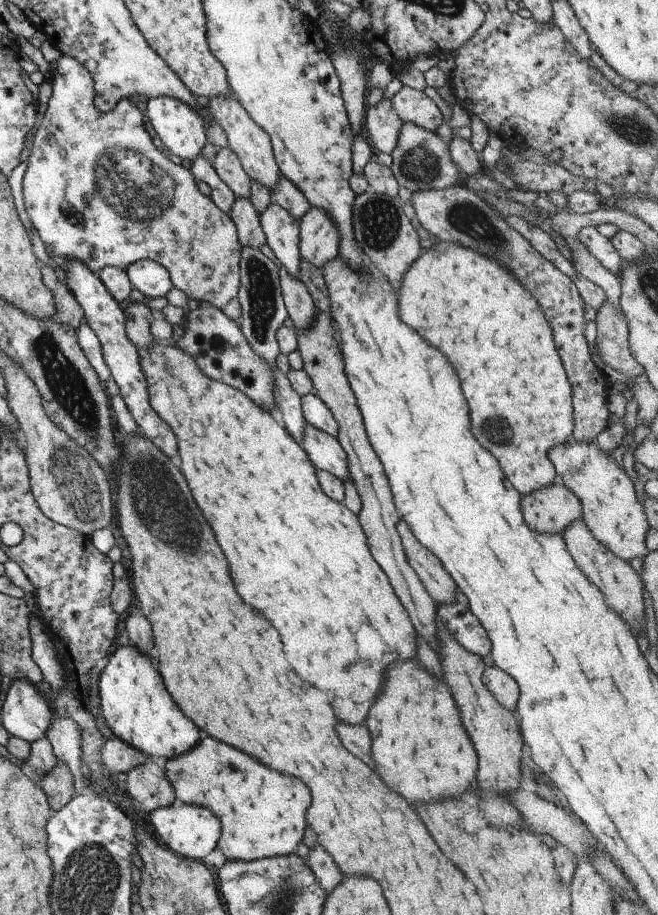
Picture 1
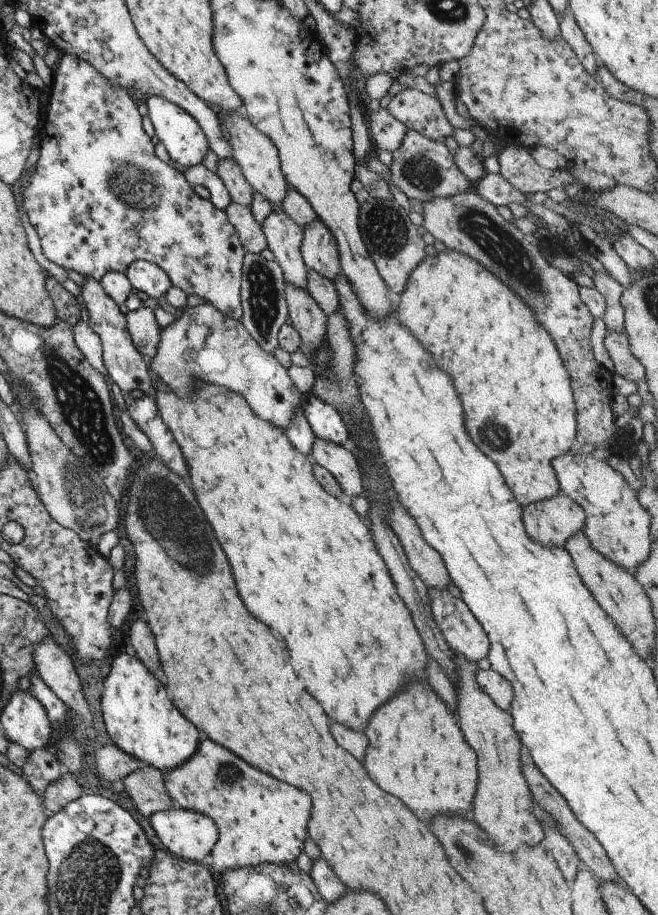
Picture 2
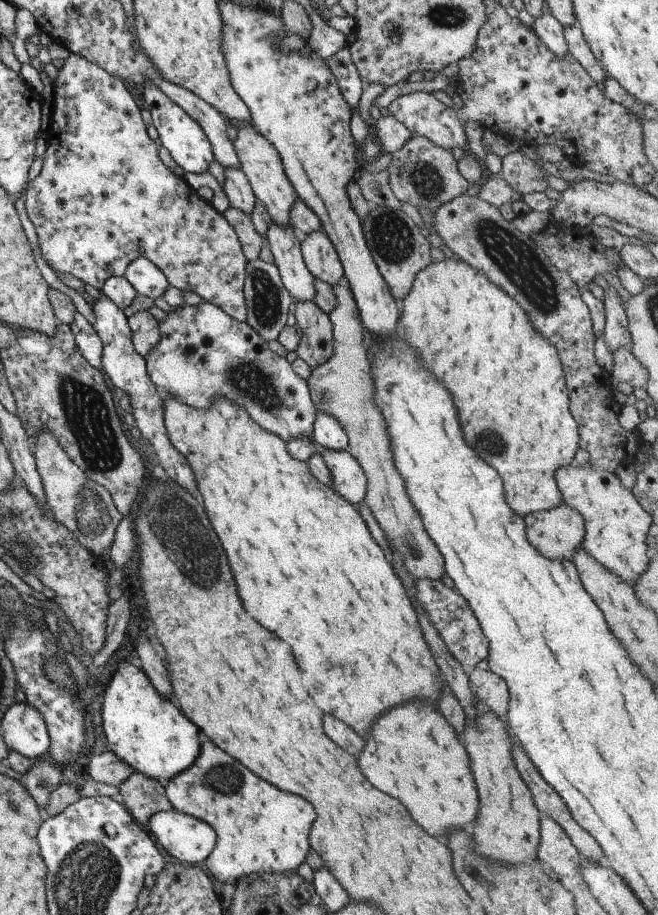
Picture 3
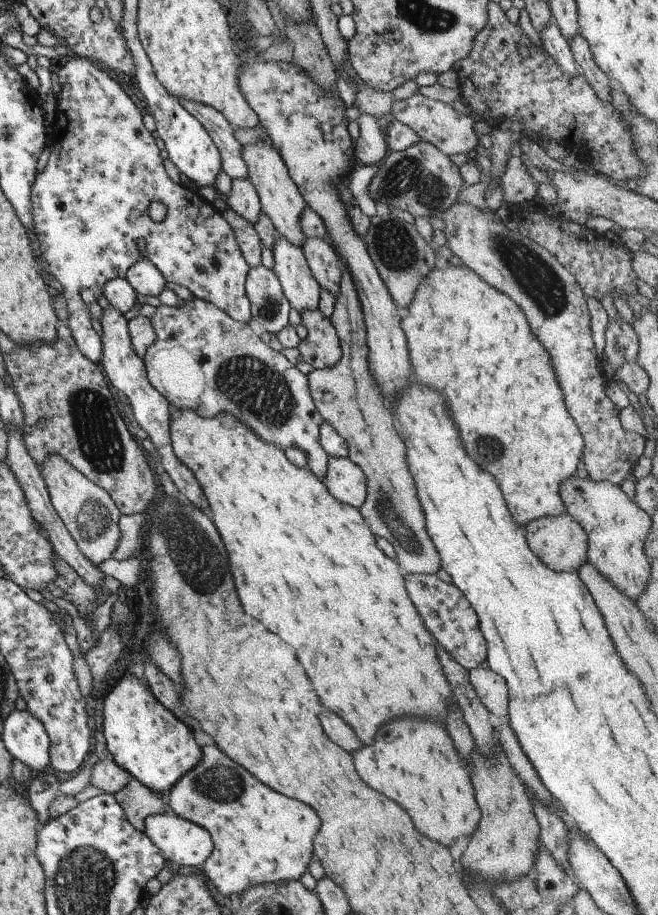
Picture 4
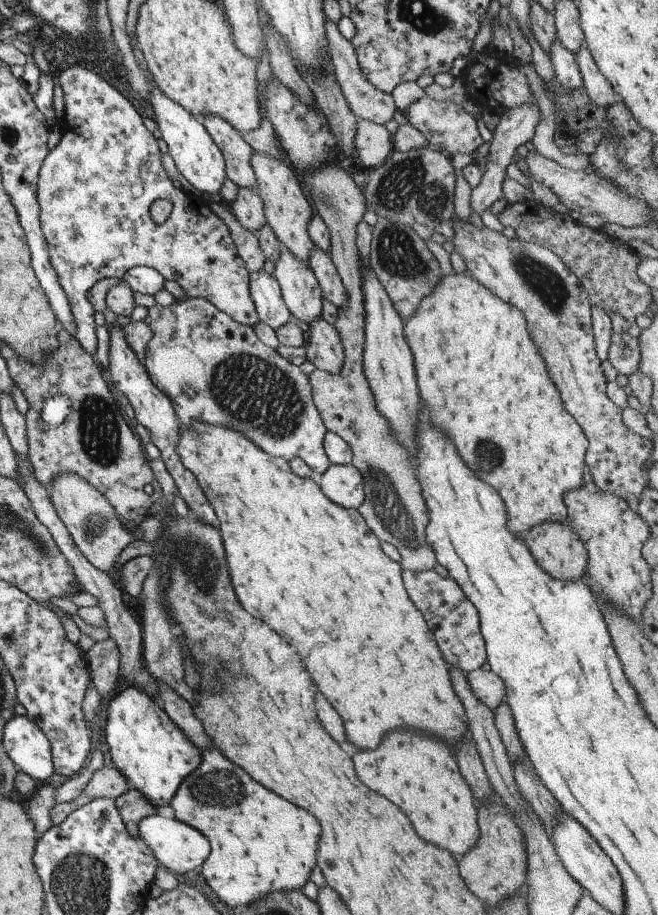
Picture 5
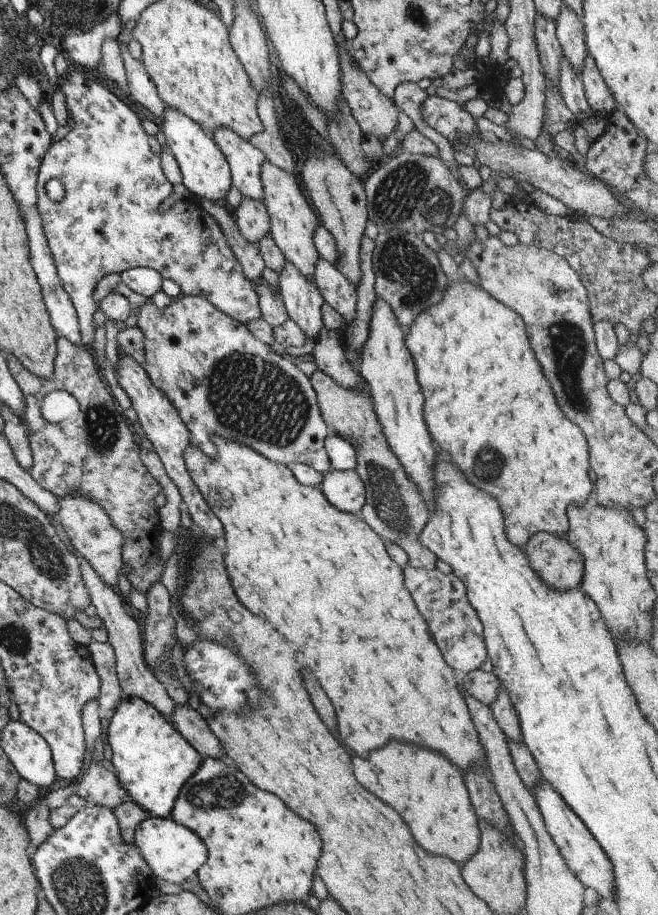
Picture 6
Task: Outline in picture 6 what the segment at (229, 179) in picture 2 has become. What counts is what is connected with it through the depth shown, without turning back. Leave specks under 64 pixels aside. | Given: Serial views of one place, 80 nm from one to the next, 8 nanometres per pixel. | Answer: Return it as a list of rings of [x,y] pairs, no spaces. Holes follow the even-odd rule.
[[[242,196],[239,204],[231,212],[238,231],[247,242],[257,244],[268,234],[269,217],[261,200]]]

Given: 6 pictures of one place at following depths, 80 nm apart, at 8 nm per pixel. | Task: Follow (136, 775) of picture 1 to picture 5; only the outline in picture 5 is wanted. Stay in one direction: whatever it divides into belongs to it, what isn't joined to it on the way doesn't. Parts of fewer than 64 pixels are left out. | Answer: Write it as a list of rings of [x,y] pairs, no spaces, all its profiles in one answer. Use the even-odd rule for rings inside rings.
[[[133,787],[127,788],[113,801],[120,819],[132,837],[138,836],[138,822],[142,818],[157,814],[156,806],[150,803],[142,792]]]

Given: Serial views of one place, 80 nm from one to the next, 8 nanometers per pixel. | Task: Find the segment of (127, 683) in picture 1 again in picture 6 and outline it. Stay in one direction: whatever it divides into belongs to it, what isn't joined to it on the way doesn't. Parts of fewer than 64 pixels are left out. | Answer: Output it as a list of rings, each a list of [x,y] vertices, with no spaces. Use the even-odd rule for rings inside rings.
[[[125,697],[119,701],[107,727],[107,742],[111,748],[111,764],[120,787],[137,806],[146,810],[151,817],[163,818],[170,813],[177,793],[183,782],[191,776],[201,764],[203,757],[179,734],[172,722],[157,712],[147,701],[139,697]]]

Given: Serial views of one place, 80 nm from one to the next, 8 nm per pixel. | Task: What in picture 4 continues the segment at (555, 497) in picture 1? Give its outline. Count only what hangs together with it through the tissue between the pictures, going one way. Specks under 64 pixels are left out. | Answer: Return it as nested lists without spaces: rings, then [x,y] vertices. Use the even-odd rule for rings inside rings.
[[[566,510],[557,516],[542,516],[529,522],[529,526],[525,526],[525,538],[531,552],[551,570],[577,570],[579,560],[587,561],[585,531]]]

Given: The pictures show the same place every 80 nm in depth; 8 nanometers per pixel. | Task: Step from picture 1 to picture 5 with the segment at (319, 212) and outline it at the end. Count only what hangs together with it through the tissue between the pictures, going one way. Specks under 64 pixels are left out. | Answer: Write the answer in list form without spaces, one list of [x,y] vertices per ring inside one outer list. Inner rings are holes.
[[[313,245],[309,249],[306,263],[320,286],[322,298],[329,300],[337,308],[342,307],[346,303],[346,292],[330,254]]]

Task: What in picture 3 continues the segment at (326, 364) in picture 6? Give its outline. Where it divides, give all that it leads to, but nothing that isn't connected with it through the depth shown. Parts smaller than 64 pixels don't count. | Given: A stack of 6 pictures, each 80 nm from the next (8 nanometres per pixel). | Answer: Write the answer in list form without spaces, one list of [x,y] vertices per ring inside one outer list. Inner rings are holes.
[[[293,300],[295,323],[299,332],[301,332],[300,341],[295,350],[297,358],[308,364],[311,370],[316,369],[323,364],[332,353],[332,326],[325,314],[313,301],[297,301]]]

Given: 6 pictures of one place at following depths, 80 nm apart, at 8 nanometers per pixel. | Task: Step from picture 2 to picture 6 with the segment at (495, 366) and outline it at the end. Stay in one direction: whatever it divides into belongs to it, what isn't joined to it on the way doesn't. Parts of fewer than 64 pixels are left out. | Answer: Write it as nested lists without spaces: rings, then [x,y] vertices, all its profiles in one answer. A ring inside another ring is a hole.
[[[462,277],[460,281],[447,284],[440,301],[421,311],[408,328],[404,343],[412,356],[414,371],[417,372],[416,379],[421,392],[423,392],[425,404],[423,404],[422,415],[433,444],[444,450],[446,454],[447,452],[451,454],[453,464],[467,476],[467,480],[473,486],[487,490],[487,492],[495,492],[495,496],[499,496],[503,510],[505,510],[505,532],[507,532],[507,538],[511,540],[511,544],[521,546],[533,532],[539,531],[565,537],[568,530],[566,515],[568,506],[580,505],[588,501],[589,496],[593,496],[593,484],[589,482],[587,475],[587,470],[589,470],[588,444],[582,430],[573,424],[557,406],[553,392],[551,392],[547,380],[543,378],[542,370],[531,350],[522,318],[514,310],[495,300],[479,285],[472,284]]]

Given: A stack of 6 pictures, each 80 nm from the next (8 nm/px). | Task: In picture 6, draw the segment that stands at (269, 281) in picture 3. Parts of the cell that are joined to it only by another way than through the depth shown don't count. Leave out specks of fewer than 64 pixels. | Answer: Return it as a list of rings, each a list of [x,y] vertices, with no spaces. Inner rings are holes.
[[[259,277],[254,280],[254,291],[257,295],[258,307],[262,319],[271,327],[277,326],[288,318],[279,290],[274,292],[270,284]]]

